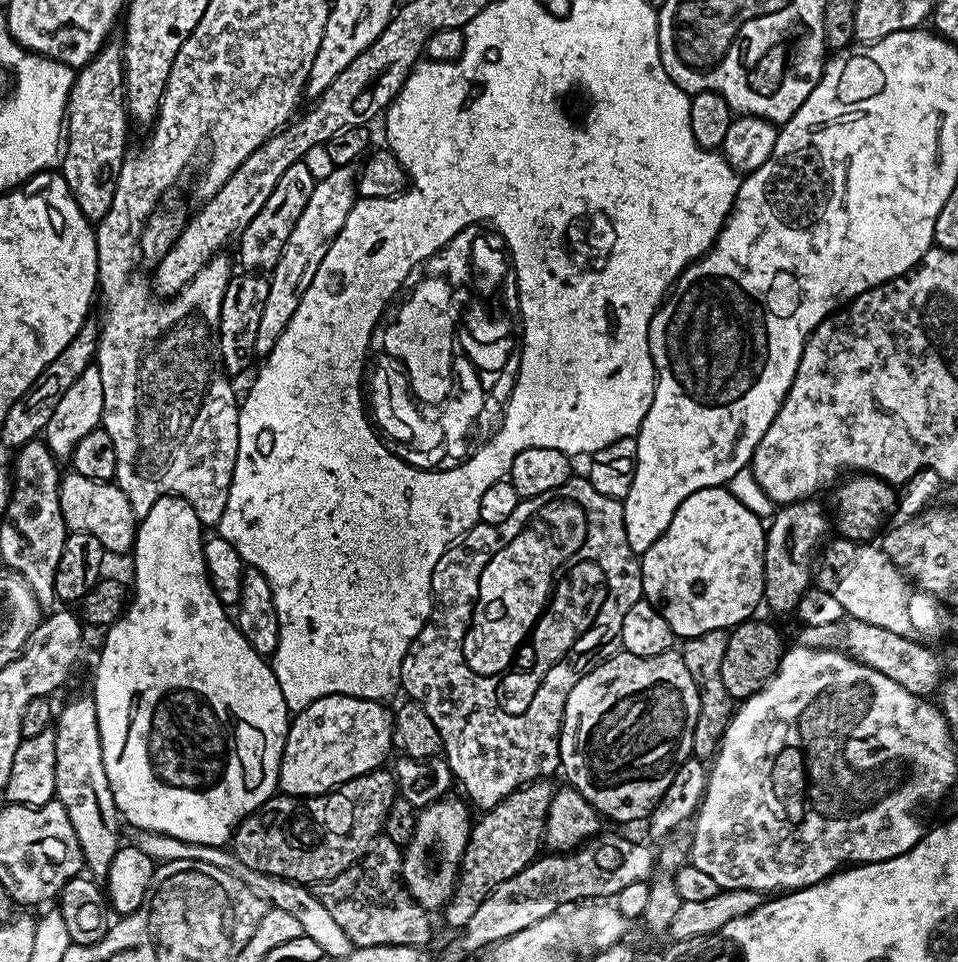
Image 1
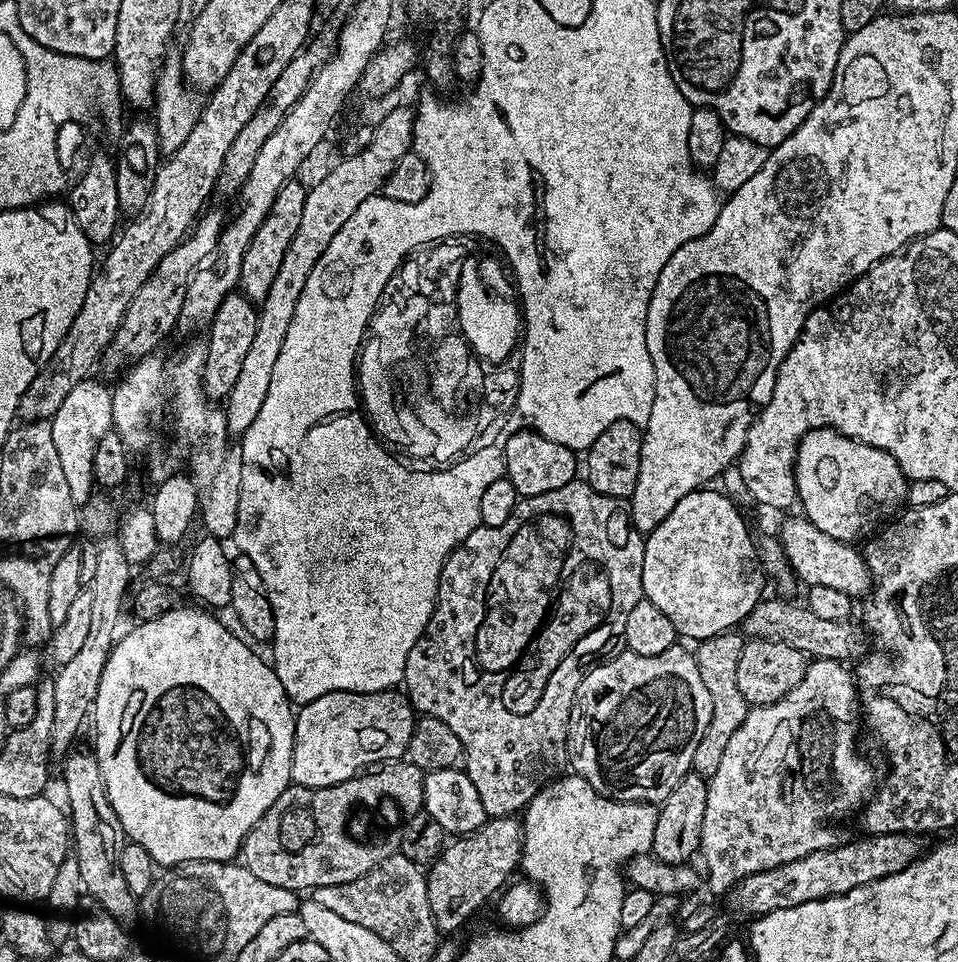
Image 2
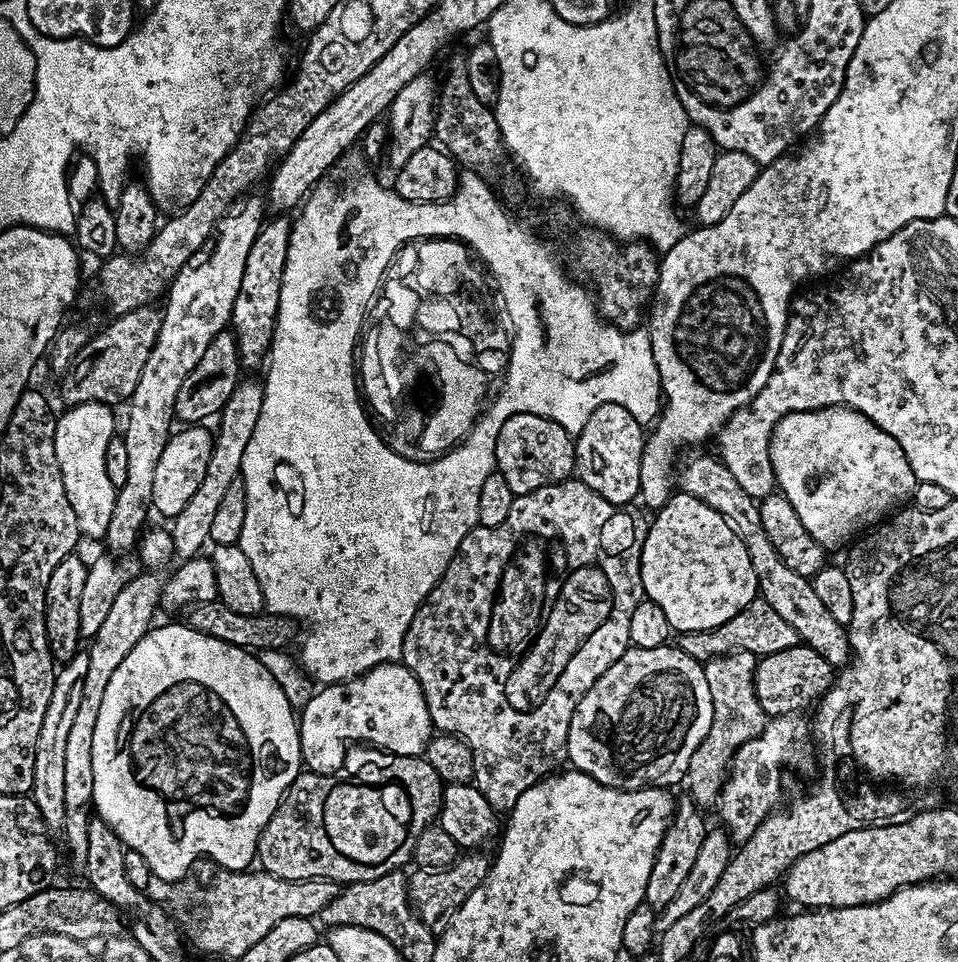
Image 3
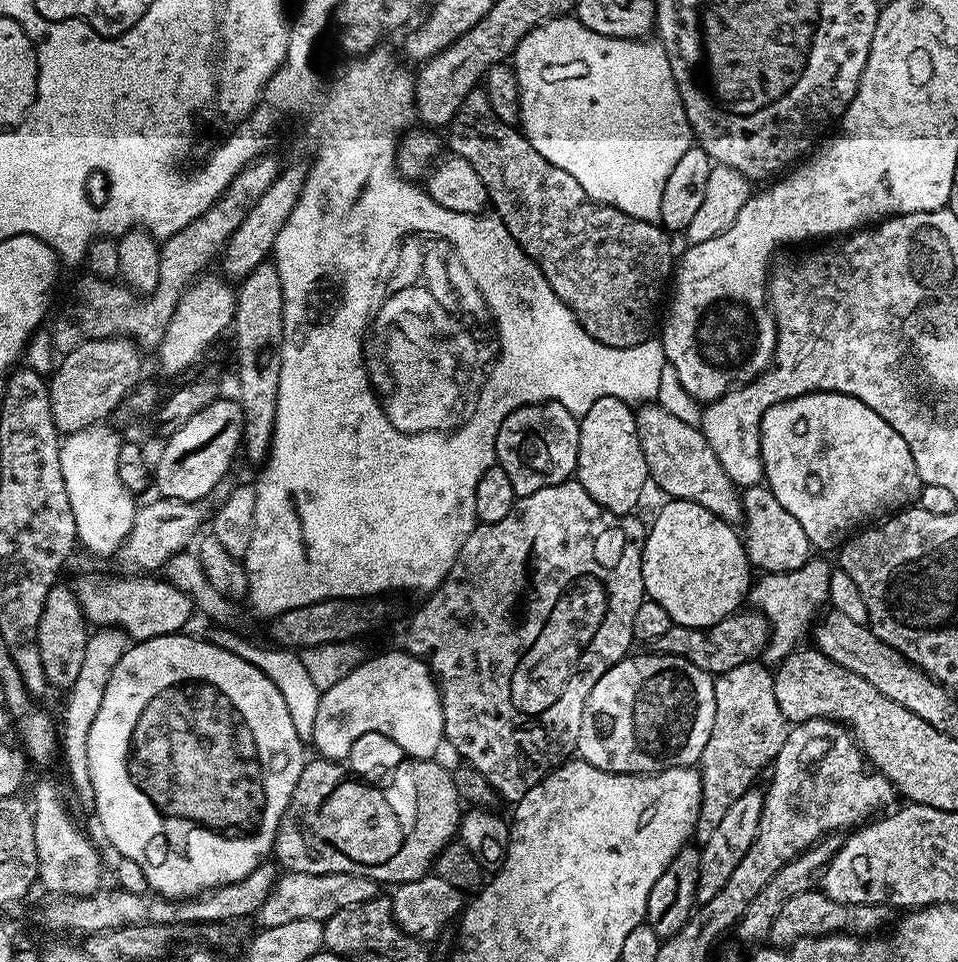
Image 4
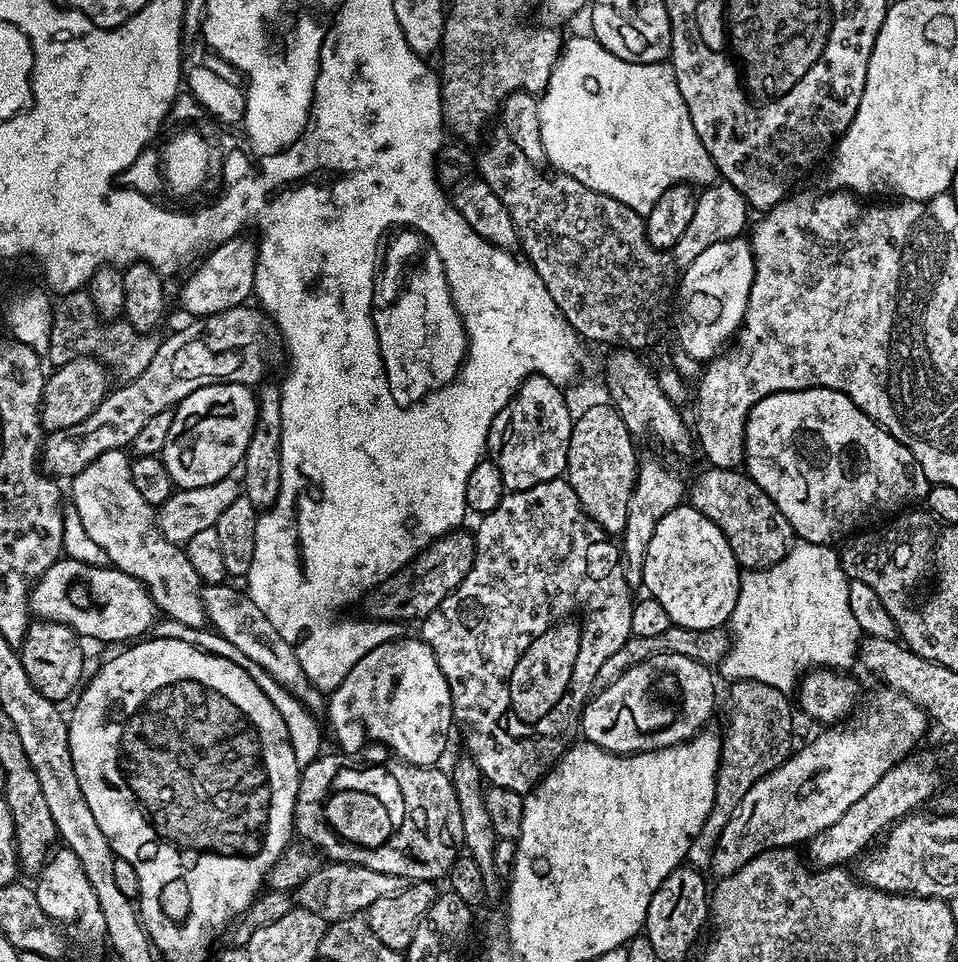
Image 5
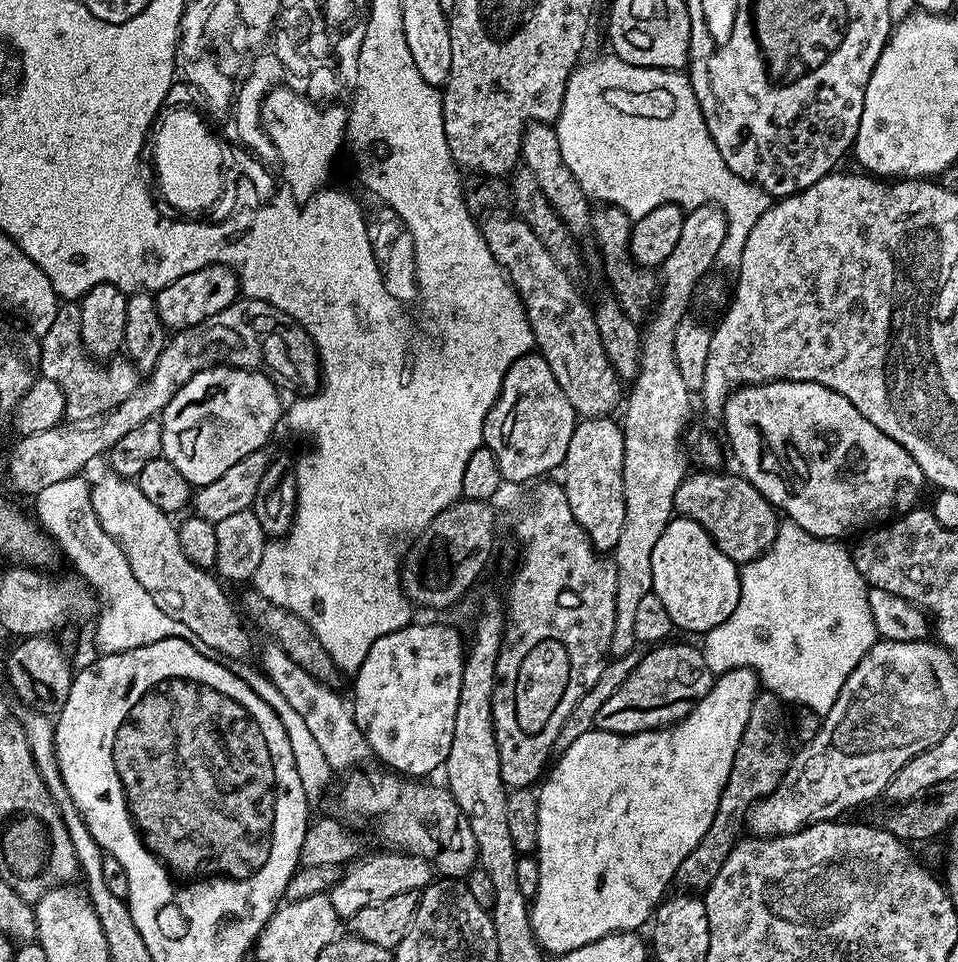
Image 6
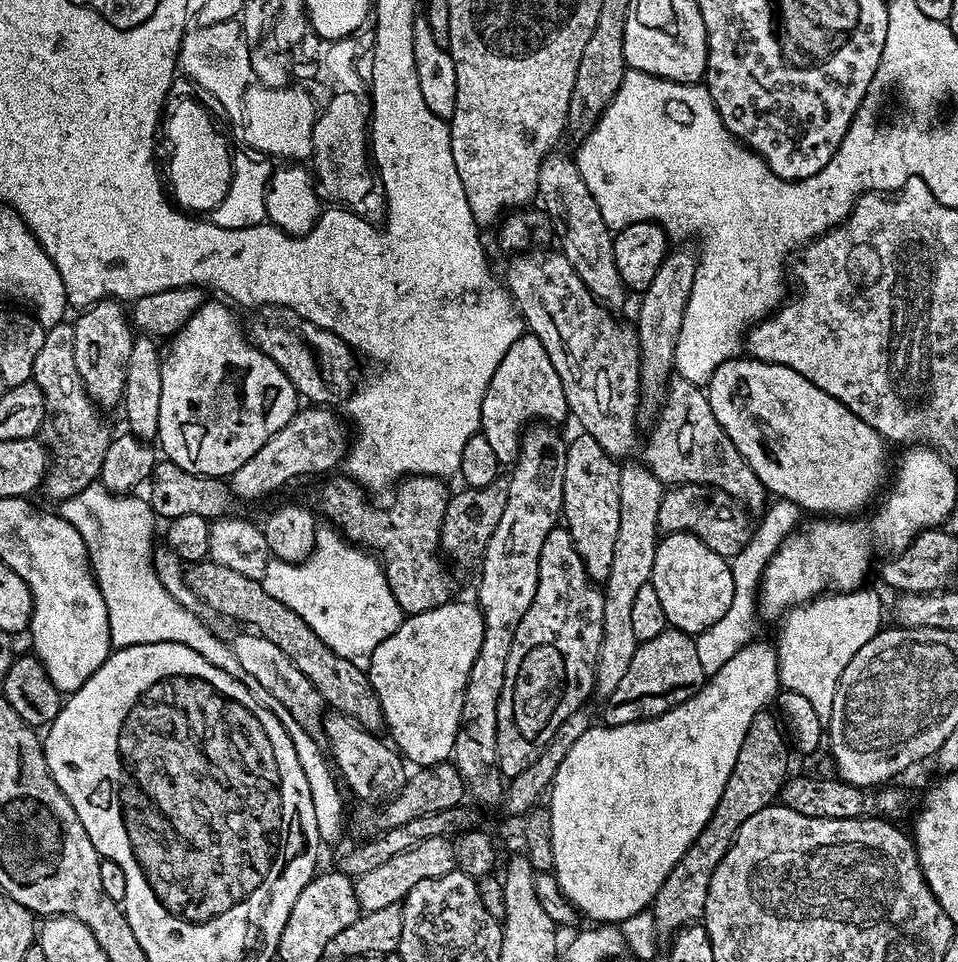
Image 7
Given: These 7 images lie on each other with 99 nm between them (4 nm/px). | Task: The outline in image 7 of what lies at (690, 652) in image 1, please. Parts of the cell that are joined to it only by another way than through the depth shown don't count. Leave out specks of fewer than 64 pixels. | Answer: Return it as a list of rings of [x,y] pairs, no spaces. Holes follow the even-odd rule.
[[[765,710],[754,714],[754,722],[750,722],[750,730],[746,730],[742,750],[738,750],[738,762],[734,762],[734,770],[730,770],[730,778],[726,778],[722,798],[718,798],[718,806],[714,806],[710,822],[706,822],[702,834],[698,834],[686,854],[682,854],[678,866],[670,870],[666,882],[662,882],[662,890],[658,890],[652,900],[651,912],[657,937],[675,937],[680,929],[703,921],[710,878],[714,870],[718,870],[718,862],[726,858],[726,850],[730,850],[738,830],[742,830],[742,822],[746,822],[746,818],[754,818],[758,810],[769,807],[779,797],[785,780],[789,779],[790,744],[781,721],[770,713],[771,711]]]

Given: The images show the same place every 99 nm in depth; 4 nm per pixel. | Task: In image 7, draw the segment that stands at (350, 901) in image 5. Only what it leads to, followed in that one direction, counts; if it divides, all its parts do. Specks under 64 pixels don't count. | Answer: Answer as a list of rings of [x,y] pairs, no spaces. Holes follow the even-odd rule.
[[[435,836],[419,841],[412,849],[395,854],[382,866],[355,877],[356,897],[360,903],[361,913],[383,910],[385,906],[400,904],[406,898],[406,894],[410,894],[410,890],[418,886],[418,882],[426,882],[426,878],[438,878],[441,872],[451,872],[456,867],[456,849],[448,836]]]

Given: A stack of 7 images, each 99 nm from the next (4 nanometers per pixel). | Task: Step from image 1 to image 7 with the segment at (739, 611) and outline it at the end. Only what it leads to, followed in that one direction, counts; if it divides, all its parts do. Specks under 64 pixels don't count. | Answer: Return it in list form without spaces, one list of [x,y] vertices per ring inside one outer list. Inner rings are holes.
[[[669,532],[657,543],[650,582],[658,590],[669,625],[677,632],[697,634],[706,630],[722,618],[734,597],[729,561],[689,532]]]

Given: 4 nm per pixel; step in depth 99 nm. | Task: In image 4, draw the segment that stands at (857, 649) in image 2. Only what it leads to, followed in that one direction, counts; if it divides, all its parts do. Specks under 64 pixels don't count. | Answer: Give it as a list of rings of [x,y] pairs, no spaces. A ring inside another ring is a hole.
[[[737,610],[731,616],[722,618],[705,628],[673,624],[670,630],[666,630],[666,634],[647,641],[647,651],[657,656],[686,658],[686,662],[698,666],[698,670],[709,674],[734,670],[734,666],[742,666],[748,660],[756,660],[765,651],[770,635],[767,617],[756,610],[744,611]]]

